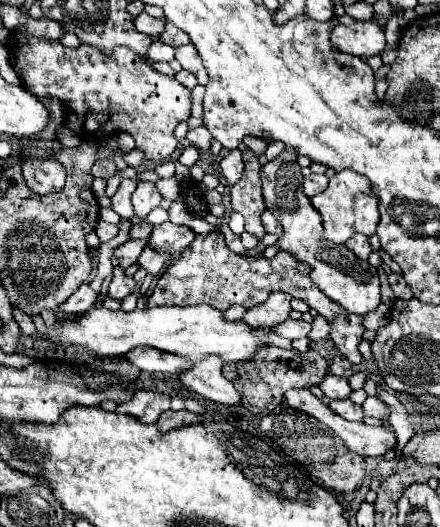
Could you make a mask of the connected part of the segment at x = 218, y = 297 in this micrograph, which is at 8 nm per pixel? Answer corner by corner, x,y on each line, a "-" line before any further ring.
209,232
205,236
197,234
195,242
187,250
183,250
181,256
173,264
169,264
163,276
157,280
157,286
147,300
147,306
183,306
207,302
215,310
227,310
233,304
253,308
263,304
269,298
269,294
277,290
289,294
291,298
307,302
309,308
315,308
323,318
327,318
331,324
331,338
335,346
341,350
341,354
347,356
353,364
363,362
361,352
357,350
361,334
365,332
361,316
347,314
345,310
339,310
335,302
323,298
323,294
319,294
319,288
311,282
307,266
295,262
295,258
291,258
291,254
287,252
277,252
273,260
267,260
265,256
239,256
225,246
221,232

